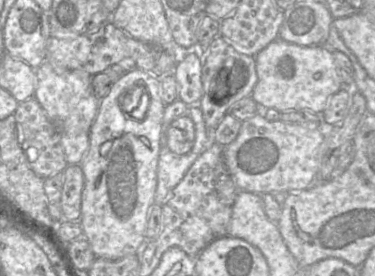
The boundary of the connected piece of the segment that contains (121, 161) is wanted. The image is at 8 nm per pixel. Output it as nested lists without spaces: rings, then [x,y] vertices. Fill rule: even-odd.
[[[143,70],[123,73],[110,92],[100,100],[98,113],[90,128],[89,148],[79,164],[84,176],[79,223],[83,237],[88,241],[96,258],[118,260],[128,255],[137,255],[139,260],[139,252],[147,241],[145,238],[147,217],[154,204],[157,187],[160,133],[165,105],[162,100],[160,78]],[[134,87],[143,87],[144,92],[149,95],[149,107],[142,120],[125,113],[119,105],[119,97]]]

